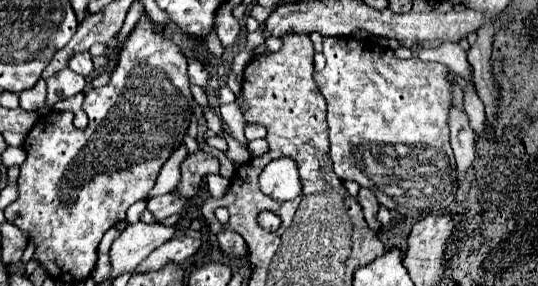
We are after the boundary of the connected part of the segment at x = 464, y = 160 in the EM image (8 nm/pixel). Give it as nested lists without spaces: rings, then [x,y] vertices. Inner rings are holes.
[[[450,104],[448,126],[450,126],[450,144],[456,156],[458,172],[462,174],[474,162],[474,138],[476,136],[470,126],[468,114],[460,110],[456,104]]]

